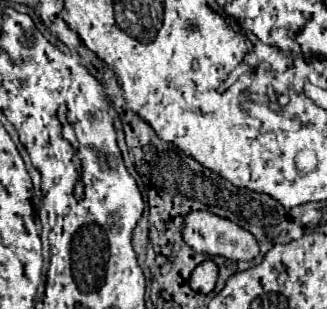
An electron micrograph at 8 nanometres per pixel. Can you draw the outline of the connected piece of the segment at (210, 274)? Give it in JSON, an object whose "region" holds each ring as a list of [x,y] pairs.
{"region":[[[208,259],[192,271],[190,287],[198,293],[210,293],[216,285],[216,279],[218,279],[218,265],[212,259]]]}

